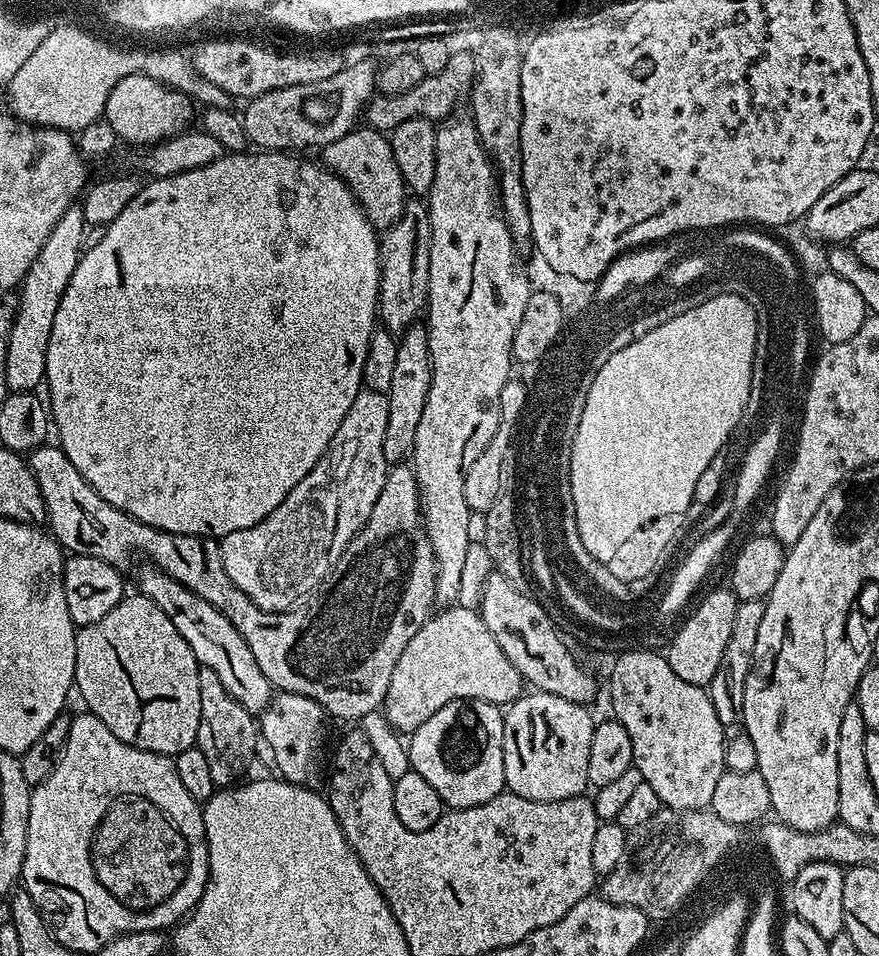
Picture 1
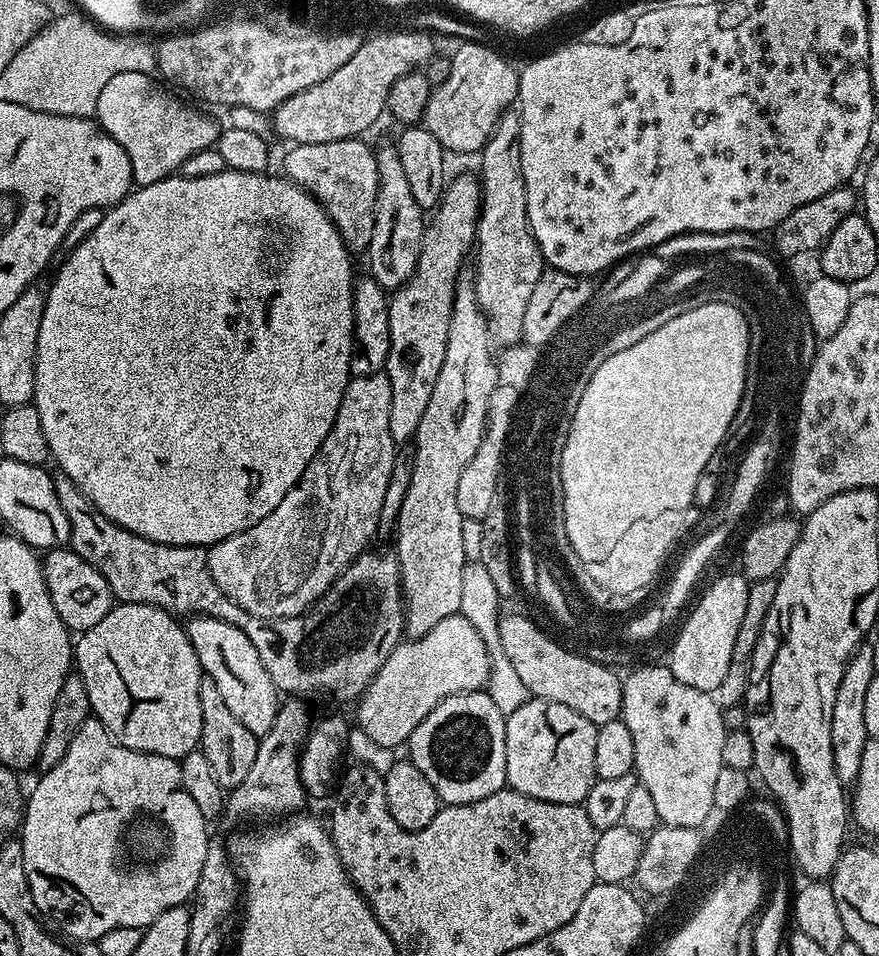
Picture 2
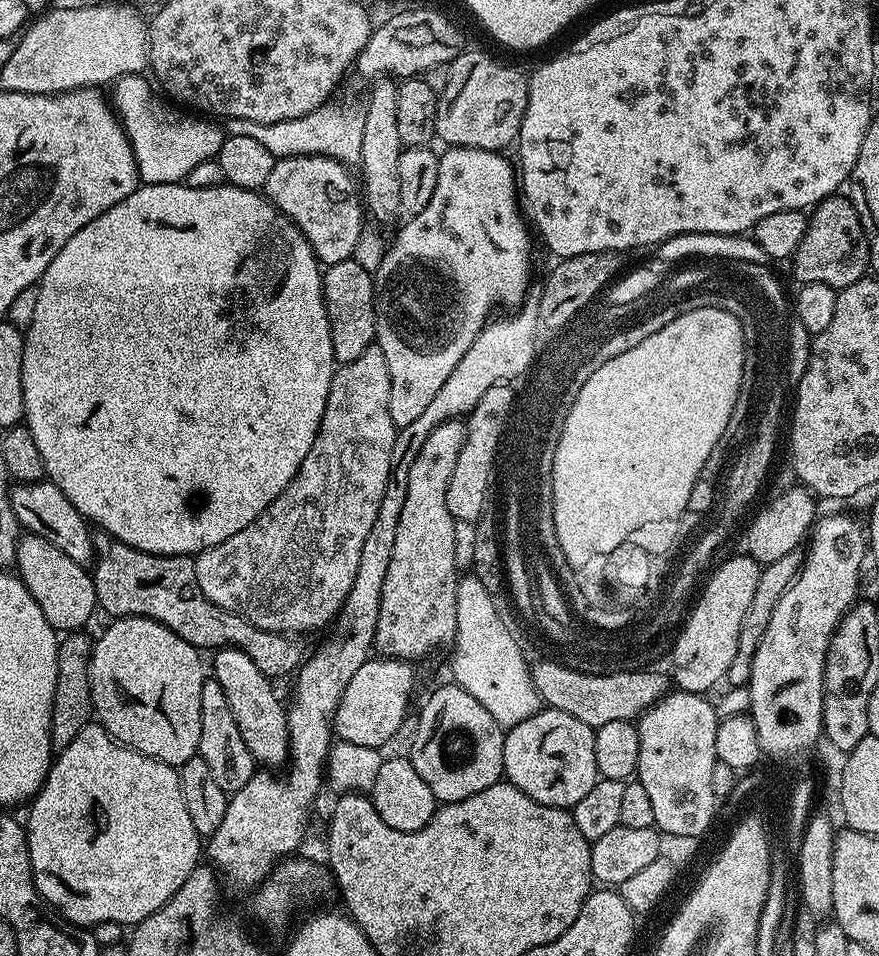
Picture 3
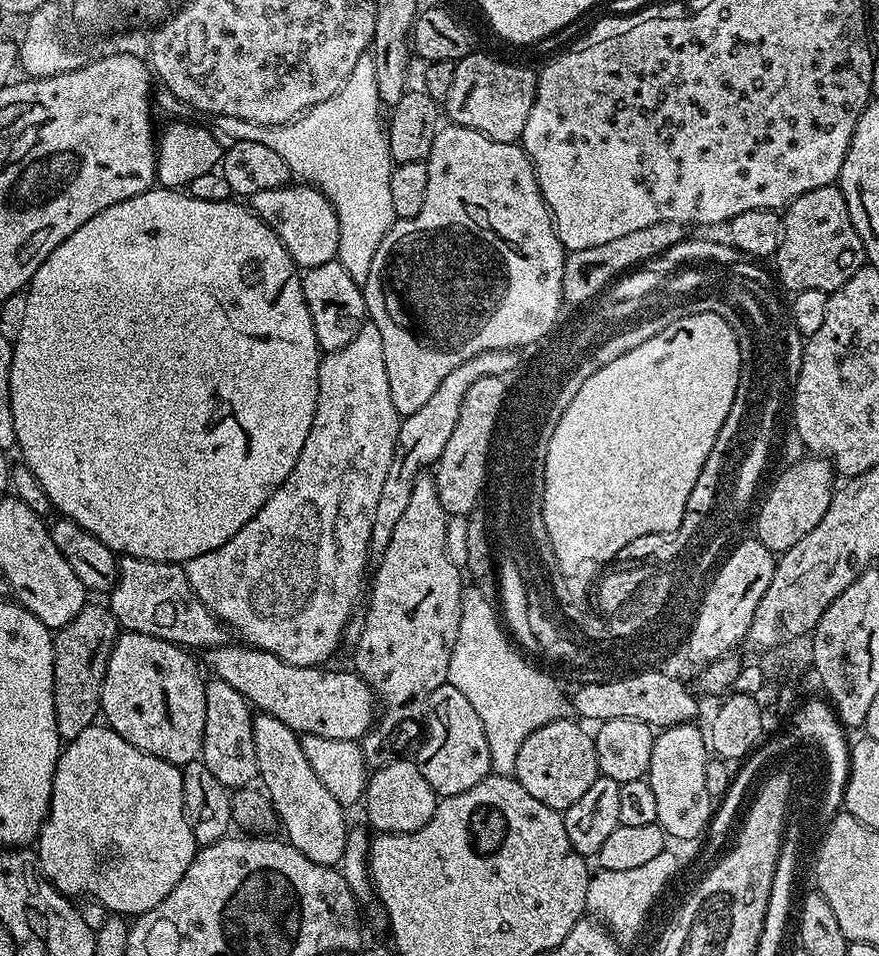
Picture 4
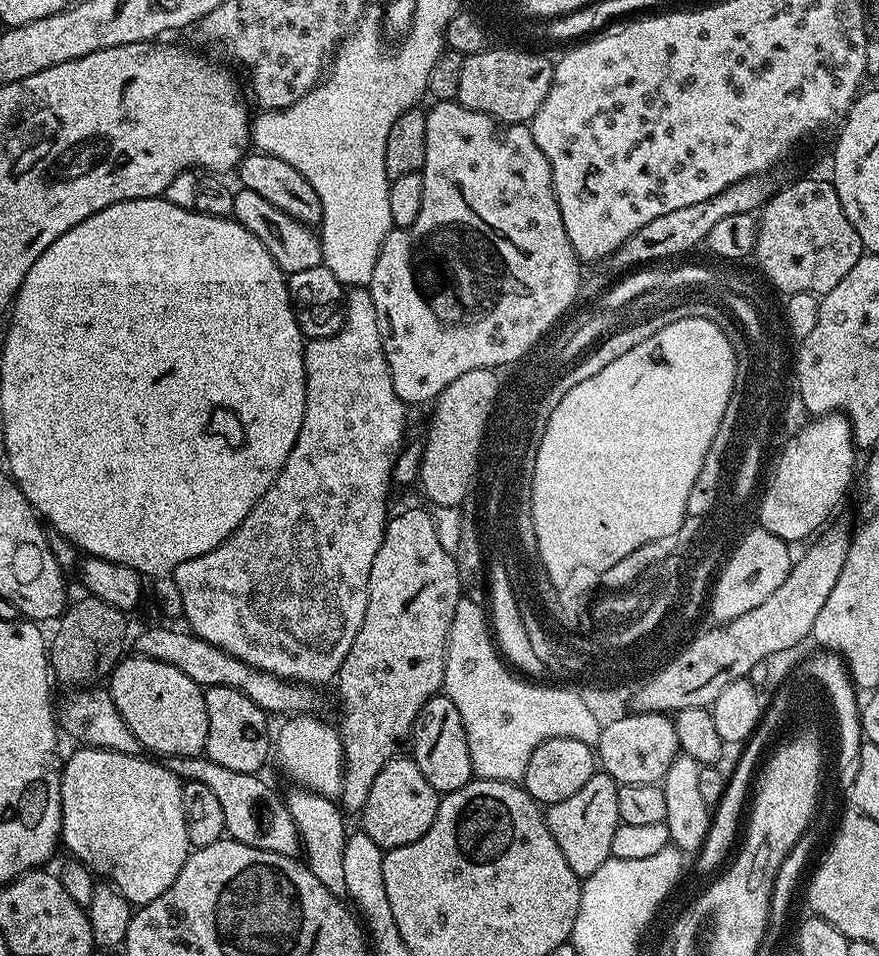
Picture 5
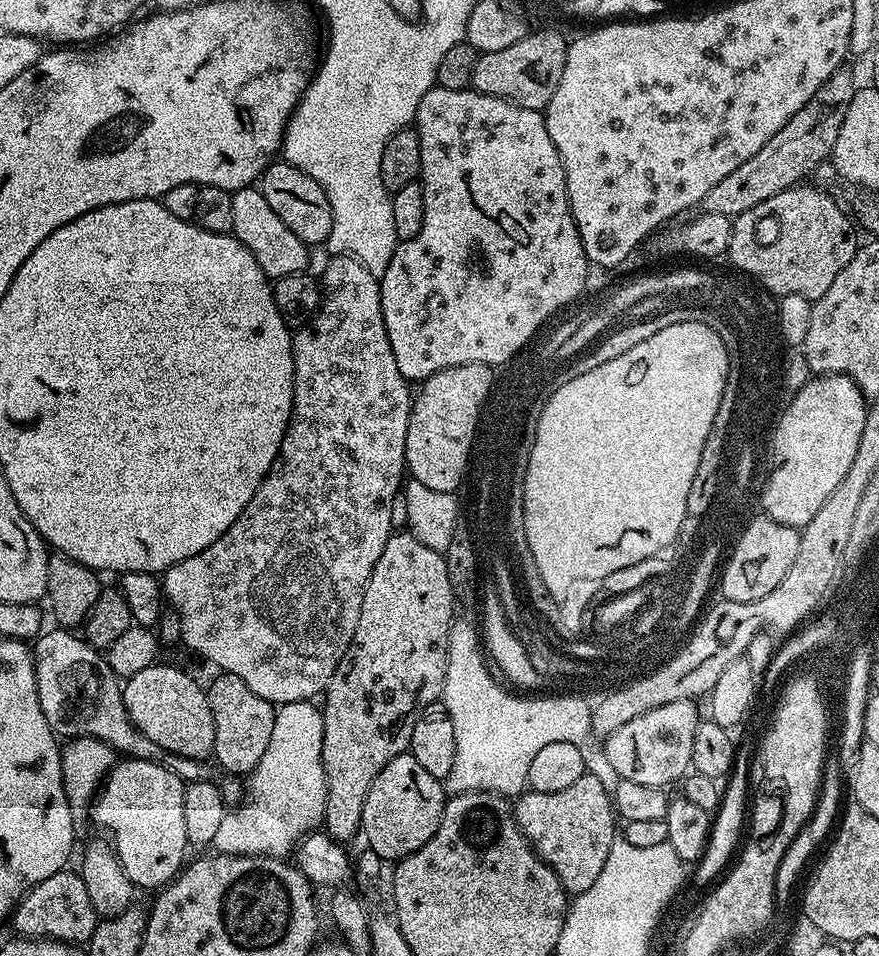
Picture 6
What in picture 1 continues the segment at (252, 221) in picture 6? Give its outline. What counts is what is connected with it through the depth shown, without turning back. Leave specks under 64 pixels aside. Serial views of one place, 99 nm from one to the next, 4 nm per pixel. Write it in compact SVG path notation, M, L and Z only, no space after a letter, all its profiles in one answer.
M357 126L351 132L338 138L338 142L330 142L322 150L322 163L330 172L335 172L349 191L360 203L360 209L368 215L368 221L377 230L387 230L398 222L398 218L404 212L406 203L406 189L404 179L398 170L398 162L394 162L392 153L392 141L385 133L376 131L375 128Z

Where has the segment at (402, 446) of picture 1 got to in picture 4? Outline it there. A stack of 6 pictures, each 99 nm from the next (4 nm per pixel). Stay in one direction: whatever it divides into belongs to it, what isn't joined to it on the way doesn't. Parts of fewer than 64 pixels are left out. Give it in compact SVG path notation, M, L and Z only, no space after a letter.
M448 122L434 138L434 146L426 163L426 202L422 202L422 210L418 210L414 218L393 223L392 229L382 238L378 250L374 250L374 262L370 262L370 274L366 274L366 282L362 286L367 319L378 326L378 334L382 334L386 378L390 378L390 402L394 402L394 410L398 410L401 417L414 414L418 406L423 406L434 395L434 390L438 390L438 382L442 382L450 370L458 370L462 362L490 350L521 350L527 344L539 345L545 339L543 336L555 326L564 304L562 266L566 250L556 233L552 211L548 209L548 203L540 192L536 169L532 167L532 160L524 153L523 147L519 143L494 142L494 138L478 130Z

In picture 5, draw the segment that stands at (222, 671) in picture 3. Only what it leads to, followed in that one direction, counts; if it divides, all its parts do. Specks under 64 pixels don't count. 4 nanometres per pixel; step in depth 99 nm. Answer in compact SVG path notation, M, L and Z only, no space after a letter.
M299 789L286 796L286 803L290 812L290 818L294 820L294 826L300 835L300 847L303 859L308 869L330 890L330 894L343 897L346 892L345 873L342 870L343 846L346 837L344 830L345 813L336 800L327 800L316 792L307 789Z

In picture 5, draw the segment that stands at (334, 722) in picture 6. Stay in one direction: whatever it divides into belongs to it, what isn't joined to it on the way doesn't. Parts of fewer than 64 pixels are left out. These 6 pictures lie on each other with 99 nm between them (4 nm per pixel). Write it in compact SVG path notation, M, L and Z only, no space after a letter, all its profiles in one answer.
M408 508L397 516L395 513L385 526L382 546L378 546L374 566L370 566L366 618L362 618L358 638L354 638L354 646L350 646L350 654L346 654L334 681L334 687L340 691L340 712L344 715L338 723L344 751L344 777L338 803L348 814L363 813L378 770L397 755L400 739L411 733L422 706L441 691L444 682L444 651L448 649L454 606L458 606L462 593L455 555L438 542L432 512L424 508Z

